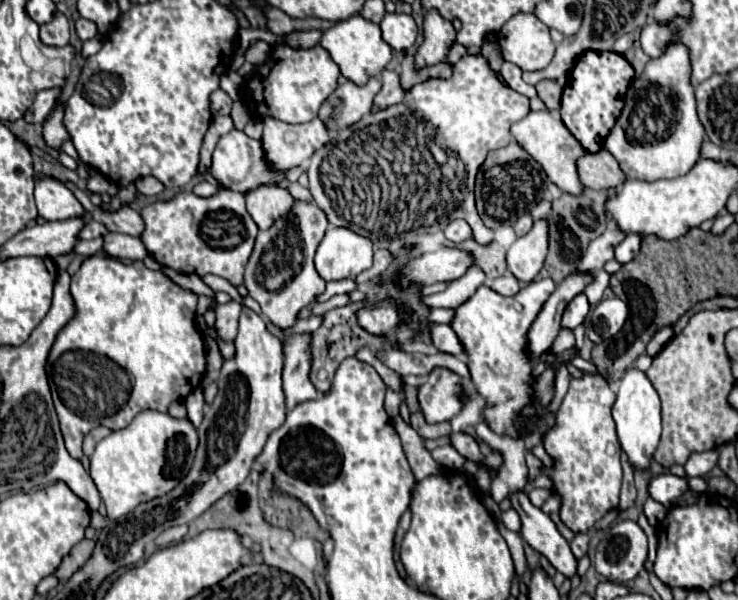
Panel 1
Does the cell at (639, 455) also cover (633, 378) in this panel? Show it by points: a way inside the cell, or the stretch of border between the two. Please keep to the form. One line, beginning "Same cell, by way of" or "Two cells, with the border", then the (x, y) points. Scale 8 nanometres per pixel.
Same cell, by way of (634, 447), (639, 387)

